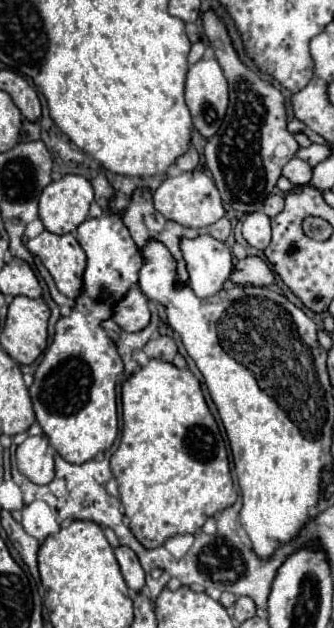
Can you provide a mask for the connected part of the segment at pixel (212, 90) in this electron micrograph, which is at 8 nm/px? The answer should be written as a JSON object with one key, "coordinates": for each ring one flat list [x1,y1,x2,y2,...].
{"coordinates":[[203,58,189,66,185,102,193,114,193,126,209,140,221,126,227,110,227,80,215,58]]}

